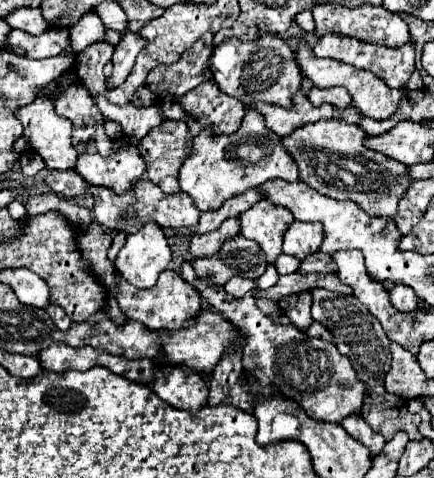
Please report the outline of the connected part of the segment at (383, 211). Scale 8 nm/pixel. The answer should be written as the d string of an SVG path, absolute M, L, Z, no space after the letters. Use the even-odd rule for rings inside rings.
M330 118L296 128L290 136L282 138L282 146L296 162L300 180L316 192L334 200L352 200L370 216L394 216L412 180L404 164L380 152L366 150L364 138L366 132L360 126Z

